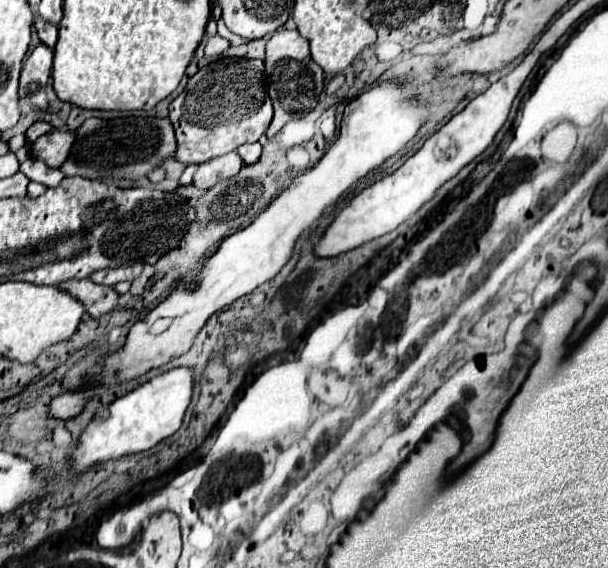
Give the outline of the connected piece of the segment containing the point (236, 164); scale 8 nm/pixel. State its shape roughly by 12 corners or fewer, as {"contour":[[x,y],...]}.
{"contour":[[226,153],[202,163],[194,175],[196,189],[232,179],[242,167],[240,155]]}

